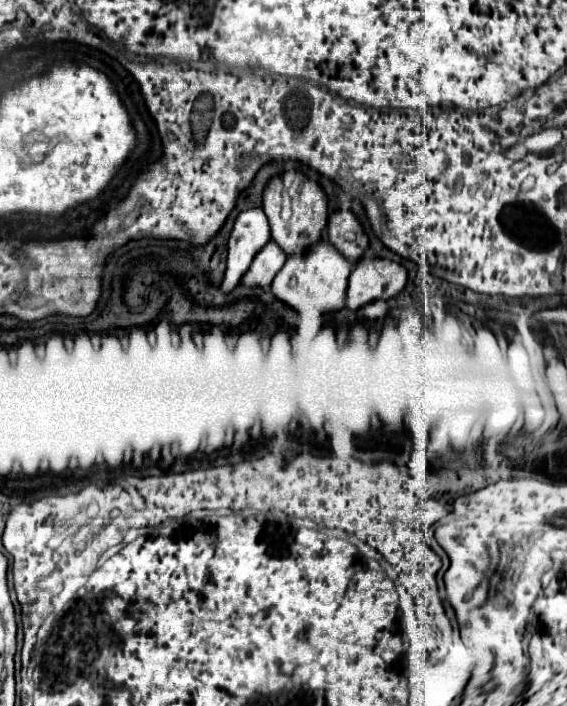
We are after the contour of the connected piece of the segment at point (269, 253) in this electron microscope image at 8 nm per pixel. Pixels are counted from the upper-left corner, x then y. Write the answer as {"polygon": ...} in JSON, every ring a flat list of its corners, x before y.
{"polygon":[[269,239,261,247,261,251,253,257,247,273,243,275,243,283,253,287,269,285,275,273,283,267,283,263,285,263,285,251,281,251,281,247,273,239]]}

